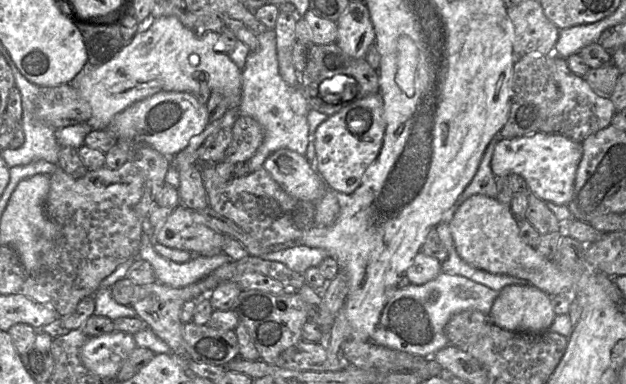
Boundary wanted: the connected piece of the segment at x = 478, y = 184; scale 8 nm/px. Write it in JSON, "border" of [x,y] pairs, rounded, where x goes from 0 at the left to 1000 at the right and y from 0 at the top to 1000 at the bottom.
{"border":[[[794,352],[783,367],[756,466],[732,513],[725,536],[733,539],[738,526],[756,508],[775,508],[784,516],[792,516],[796,464],[792,464],[786,448],[784,414],[789,383],[797,362],[799,352]]]}

